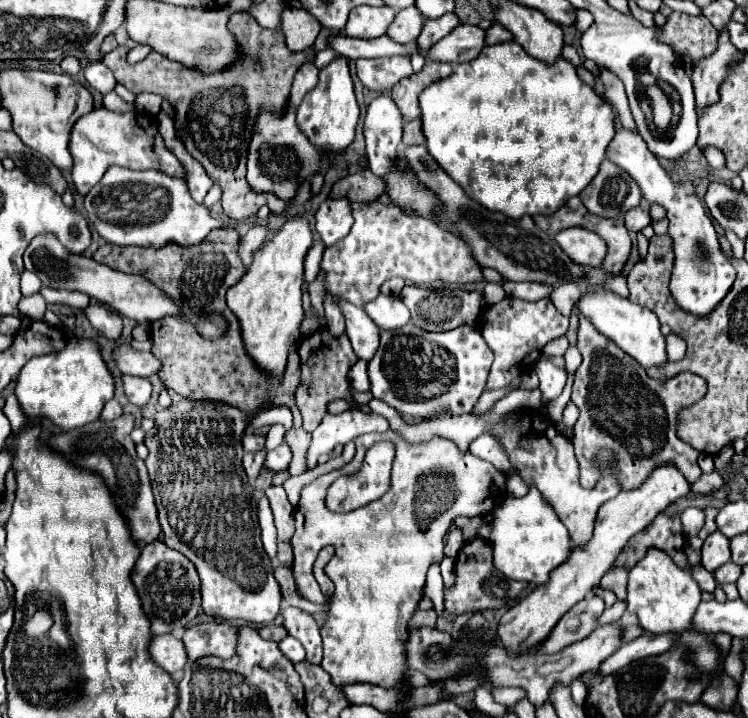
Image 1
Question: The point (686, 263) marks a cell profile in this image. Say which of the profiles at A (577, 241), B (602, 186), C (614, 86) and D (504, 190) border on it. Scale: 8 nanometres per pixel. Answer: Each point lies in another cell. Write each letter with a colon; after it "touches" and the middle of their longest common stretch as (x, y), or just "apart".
A: apart
B: touches (629, 175)
C: touches (627, 129)
D: touches (609, 142)

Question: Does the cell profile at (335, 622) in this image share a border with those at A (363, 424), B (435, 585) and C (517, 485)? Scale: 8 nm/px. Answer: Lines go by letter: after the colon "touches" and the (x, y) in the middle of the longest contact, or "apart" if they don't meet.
A: touches (371, 432)
B: touches (426, 575)
C: touches (506, 487)

